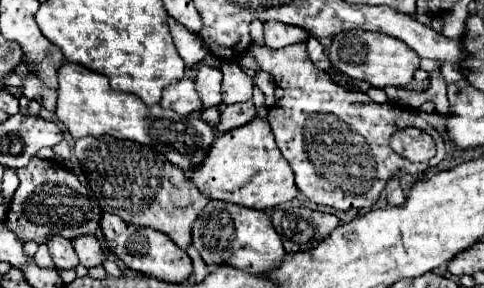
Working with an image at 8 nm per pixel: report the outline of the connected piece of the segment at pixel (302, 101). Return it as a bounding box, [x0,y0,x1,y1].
[246,42,444,210]

